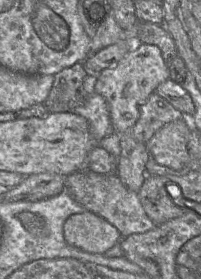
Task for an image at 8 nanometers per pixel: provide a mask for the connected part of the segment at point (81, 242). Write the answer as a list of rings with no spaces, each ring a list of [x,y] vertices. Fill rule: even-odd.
[[[90,211],[69,216],[63,233],[70,246],[91,254],[104,254],[122,239],[112,224]]]

